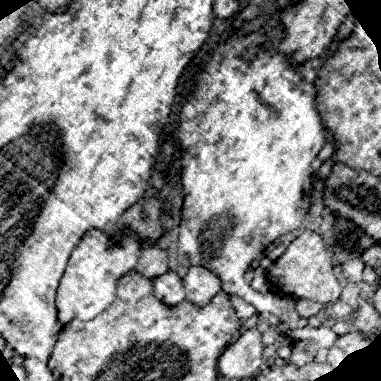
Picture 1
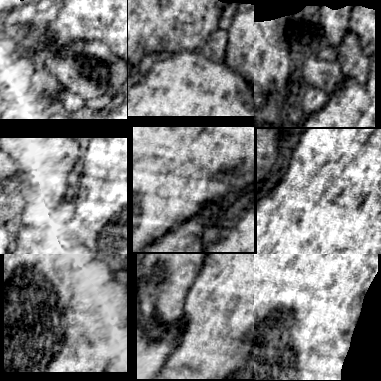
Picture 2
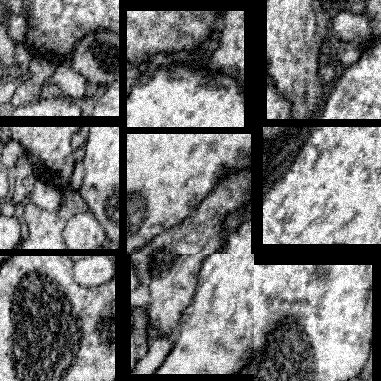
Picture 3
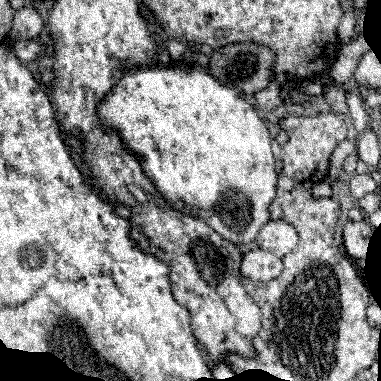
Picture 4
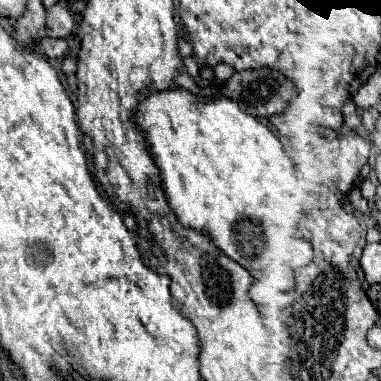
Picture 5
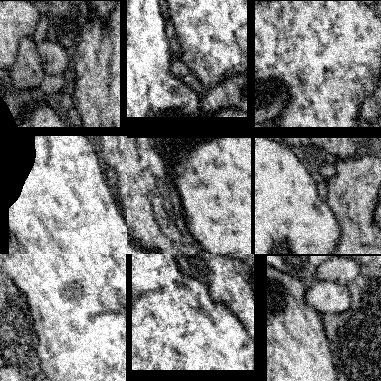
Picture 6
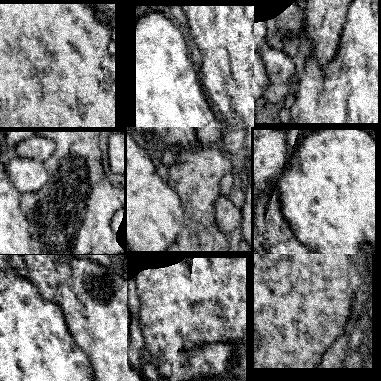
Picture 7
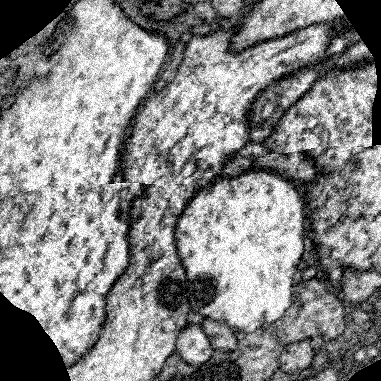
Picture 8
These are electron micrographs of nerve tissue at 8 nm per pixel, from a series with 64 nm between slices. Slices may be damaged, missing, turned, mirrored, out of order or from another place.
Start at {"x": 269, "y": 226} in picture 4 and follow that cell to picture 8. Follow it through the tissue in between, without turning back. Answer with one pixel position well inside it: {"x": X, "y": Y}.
{"x": 221, "y": 336}

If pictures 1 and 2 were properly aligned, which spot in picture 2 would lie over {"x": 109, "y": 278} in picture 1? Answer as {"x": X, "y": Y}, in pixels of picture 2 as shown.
{"x": 142, "y": 325}

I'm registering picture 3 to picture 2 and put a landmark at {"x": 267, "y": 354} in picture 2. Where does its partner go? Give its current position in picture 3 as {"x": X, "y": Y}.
{"x": 285, "y": 337}

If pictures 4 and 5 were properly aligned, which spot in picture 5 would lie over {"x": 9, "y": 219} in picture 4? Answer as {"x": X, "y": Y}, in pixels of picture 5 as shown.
{"x": 20, "y": 215}

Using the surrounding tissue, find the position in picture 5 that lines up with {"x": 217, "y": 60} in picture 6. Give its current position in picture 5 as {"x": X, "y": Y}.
{"x": 220, "y": 58}

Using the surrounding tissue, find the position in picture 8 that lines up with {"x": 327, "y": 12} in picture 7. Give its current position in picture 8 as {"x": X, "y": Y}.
{"x": 299, "y": 4}

